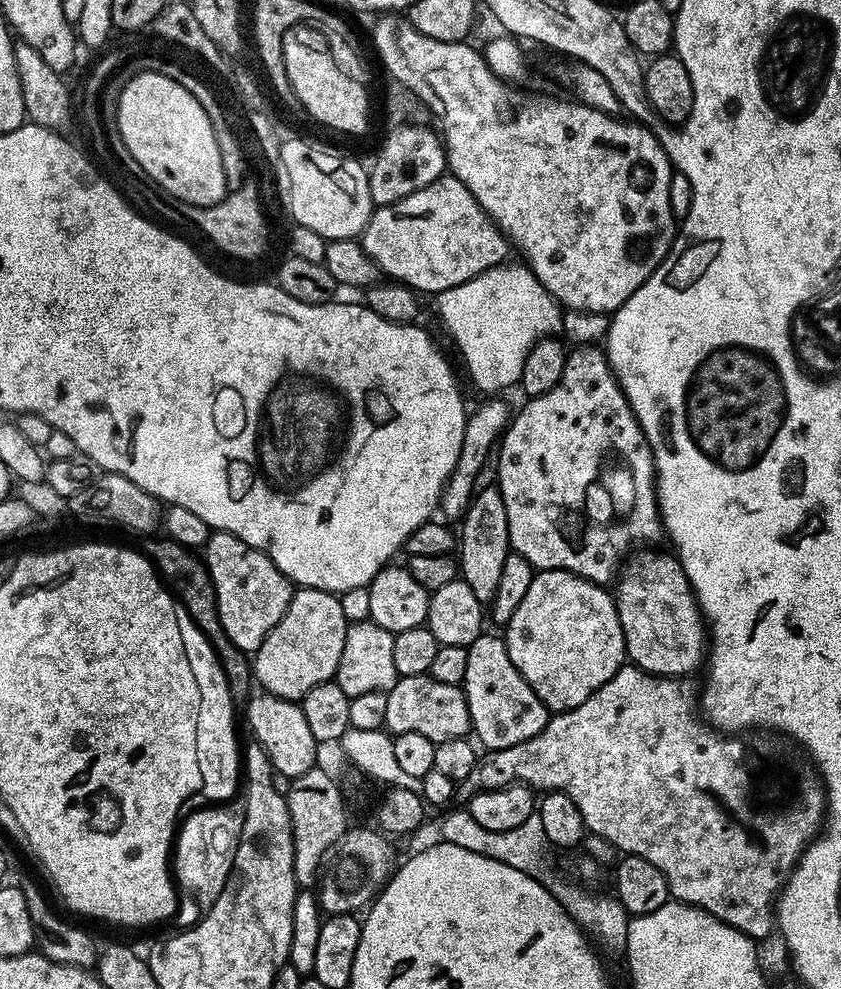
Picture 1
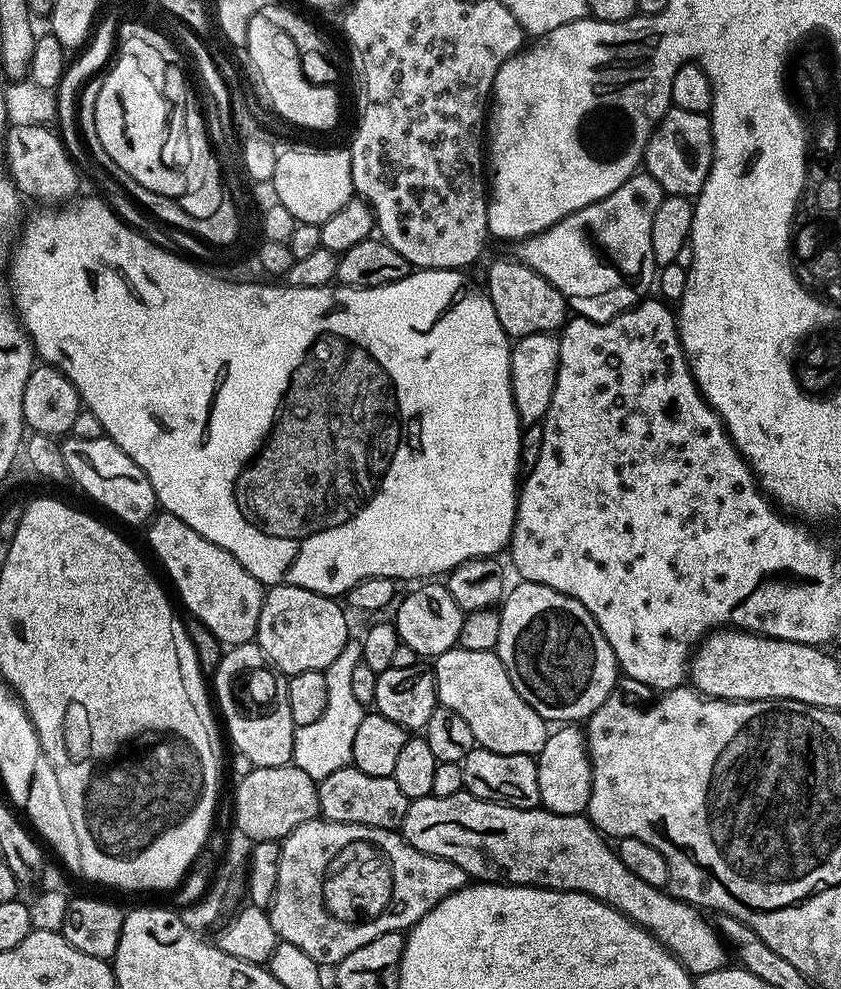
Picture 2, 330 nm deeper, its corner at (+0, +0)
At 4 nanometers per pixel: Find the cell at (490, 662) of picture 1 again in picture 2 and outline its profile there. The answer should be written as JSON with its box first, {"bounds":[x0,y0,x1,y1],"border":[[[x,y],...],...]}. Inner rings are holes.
{"bounds":[435,647,549,757],"border":[[[454,647],[435,657],[436,699],[439,707],[454,710],[470,726],[479,747],[498,754],[535,757],[546,746],[549,721],[543,720],[514,690],[503,659],[495,651]]]}

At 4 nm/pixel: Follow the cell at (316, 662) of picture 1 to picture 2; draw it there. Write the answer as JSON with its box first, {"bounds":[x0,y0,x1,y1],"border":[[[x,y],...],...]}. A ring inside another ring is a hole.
{"bounds":[255,584,350,677],"border":[[[277,584],[269,587],[264,594],[255,643],[267,654],[272,665],[287,677],[306,670],[323,672],[338,654],[342,654],[342,646],[346,646],[350,638],[345,609],[336,604],[339,603],[331,596],[298,586]]]}

